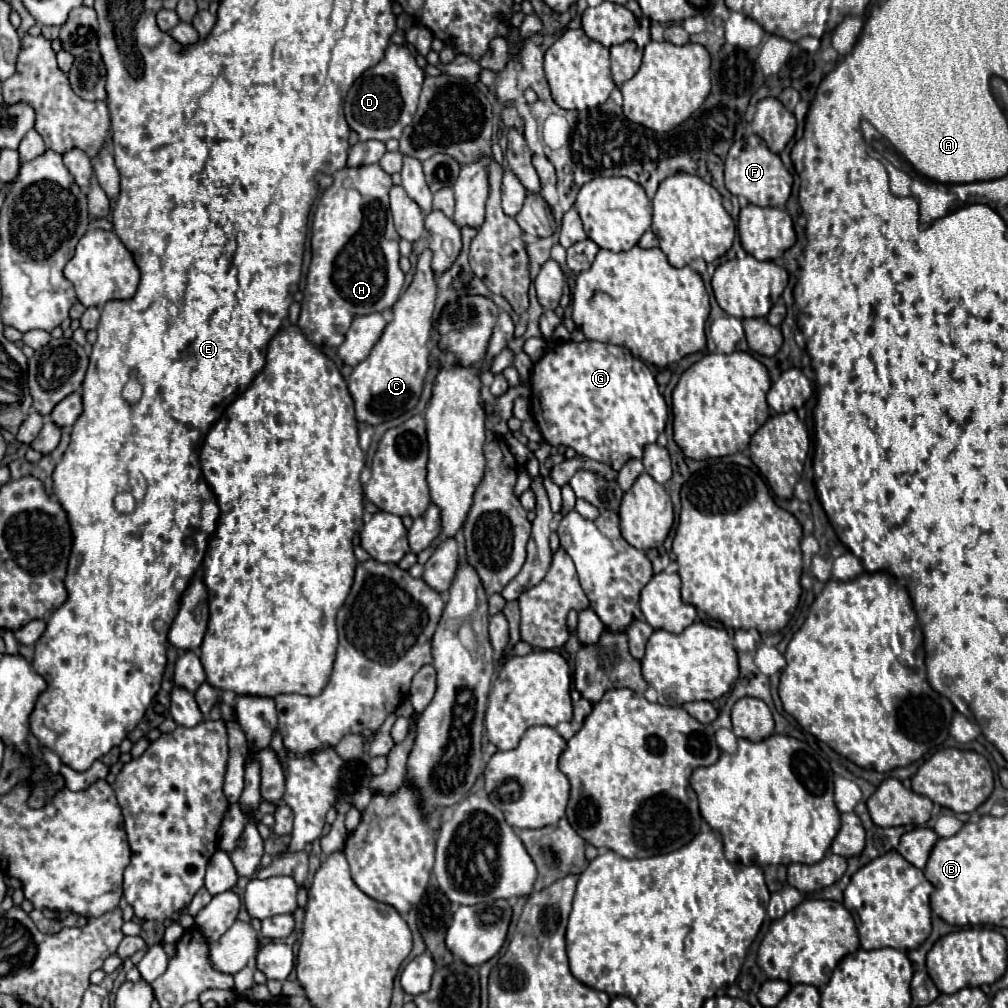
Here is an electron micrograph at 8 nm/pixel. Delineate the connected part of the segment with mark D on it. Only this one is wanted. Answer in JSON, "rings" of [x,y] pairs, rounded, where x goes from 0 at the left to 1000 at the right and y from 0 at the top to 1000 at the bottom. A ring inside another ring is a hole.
{"rings":[[[388,43],[382,51],[382,57],[372,66],[364,68],[346,88],[342,98],[342,116],[346,126],[356,132],[358,140],[396,138],[414,110],[420,76],[422,72],[414,64],[412,55],[402,45]]]}

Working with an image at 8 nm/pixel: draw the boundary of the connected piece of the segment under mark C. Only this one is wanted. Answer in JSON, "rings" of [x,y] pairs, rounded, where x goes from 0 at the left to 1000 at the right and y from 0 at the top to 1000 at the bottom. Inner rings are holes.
{"rings":[[[422,247],[412,265],[412,273],[404,289],[390,303],[390,316],[384,320],[380,332],[368,346],[366,354],[358,358],[348,374],[346,388],[352,398],[354,418],[376,422],[380,418],[392,416],[402,408],[410,406],[418,394],[420,378],[424,372],[426,358],[426,332],[428,332],[428,316],[434,295],[434,279],[428,269],[428,249]]]}

